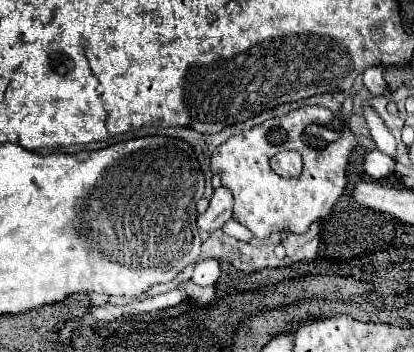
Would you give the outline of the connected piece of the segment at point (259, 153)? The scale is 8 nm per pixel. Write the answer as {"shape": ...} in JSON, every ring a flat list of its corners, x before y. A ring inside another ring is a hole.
{"shape":[[301,107,297,111,291,111,289,115,281,115,281,117,273,117,267,119,261,125,251,127,249,131,243,131,239,135,233,135,231,139,227,139,223,145,219,145,211,157,211,169,213,173,221,175,223,185,229,187,233,191,235,197,235,207,233,207,233,217,243,223,245,227,249,227,253,231,253,235,257,239,265,239,275,231,281,229,289,229,291,233,305,233,309,229,309,225,321,217,325,217,331,207,337,203,337,199,343,195,345,189,345,167,347,167,347,157,351,153,351,149,357,145,353,133,343,127,343,137,337,143,329,143,325,149,313,149,305,135,303,129,311,123,329,123,335,117,335,113,331,113,325,107],[281,151,297,151,303,157,303,171,299,177,295,179,283,179,277,173,271,171,269,167,269,159]]}

